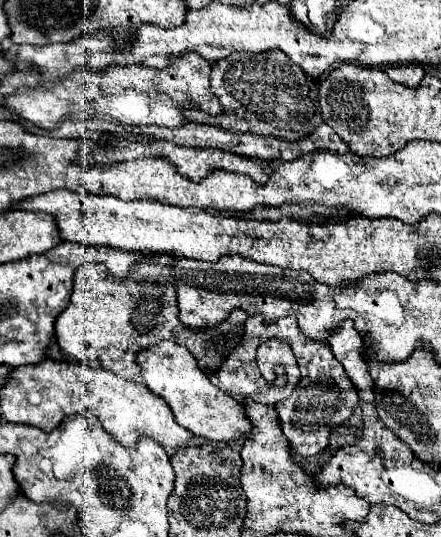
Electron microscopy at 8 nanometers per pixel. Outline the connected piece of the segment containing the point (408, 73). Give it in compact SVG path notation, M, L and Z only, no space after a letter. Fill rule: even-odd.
M394 65L386 69L388 77L396 83L402 83L406 87L416 87L420 83L420 79L424 77L424 69L420 65Z

